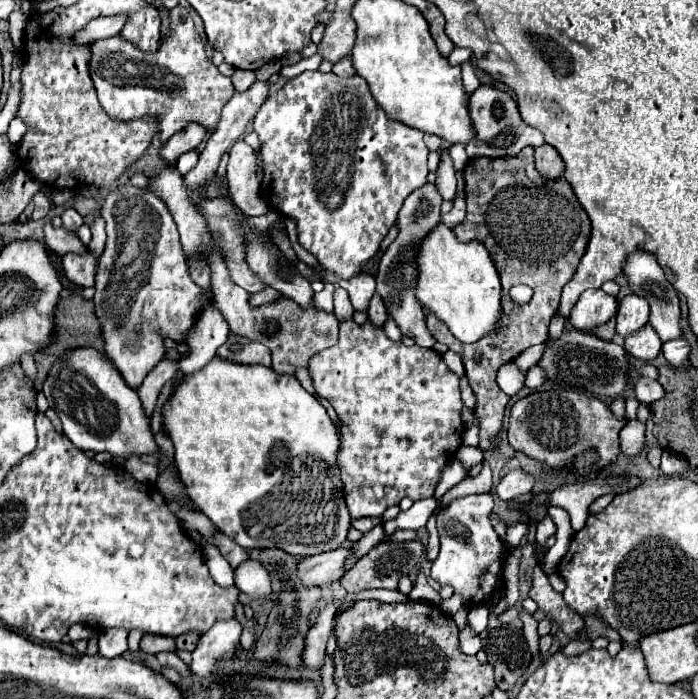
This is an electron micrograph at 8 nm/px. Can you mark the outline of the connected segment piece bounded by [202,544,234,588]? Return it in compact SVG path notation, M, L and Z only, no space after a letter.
M204 544L202 546L204 550L204 558L206 558L206 566L210 568L210 576L212 580L222 586L222 588L228 588L228 586L234 586L234 572L230 568L230 564L226 562L226 558L210 544Z

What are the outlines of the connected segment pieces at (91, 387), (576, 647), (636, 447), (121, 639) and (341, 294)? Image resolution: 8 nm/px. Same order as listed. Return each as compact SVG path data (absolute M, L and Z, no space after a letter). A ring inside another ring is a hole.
M78 346L60 356L48 372L44 382L44 394L50 408L56 410L62 420L64 434L80 450L110 452L114 456L128 458L132 452L154 452L160 460L160 450L154 442L150 422L144 416L138 394L126 386L118 368L92 346Z
M571 641L567 646L565 646L561 652L566 656L575 656L578 654L582 654L582 652L586 652L591 648L592 641Z
M628 420L626 422L626 426L620 430L620 450L624 456L634 458L644 450L644 446L646 446L644 430L646 428L640 420Z
M108 628L102 630L98 636L98 648L100 654L106 658L116 658L122 656L128 650L128 632L124 628Z
M344 288L334 290L334 314L338 320L352 318L352 314L354 314L354 308L350 306L350 300L348 300L348 294Z

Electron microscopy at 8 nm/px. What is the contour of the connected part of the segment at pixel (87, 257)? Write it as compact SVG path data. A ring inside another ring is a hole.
M86 252L86 254L66 254L62 258L64 272L68 280L72 280L78 286L94 286L94 272L96 272L96 258Z

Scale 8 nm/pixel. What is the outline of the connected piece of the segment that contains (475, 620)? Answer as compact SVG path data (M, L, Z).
M480 604L480 606L470 608L470 612L468 612L468 622L472 624L472 628L474 628L476 632L482 632L482 630L488 626L488 606Z

